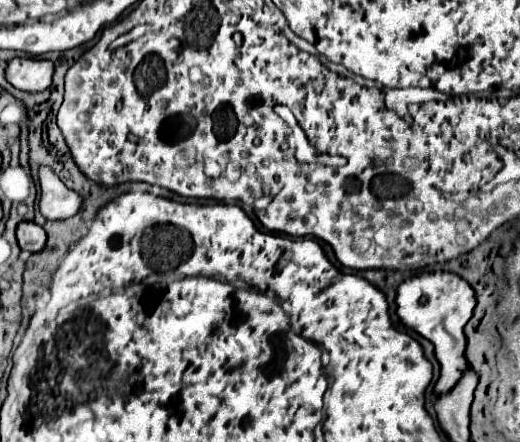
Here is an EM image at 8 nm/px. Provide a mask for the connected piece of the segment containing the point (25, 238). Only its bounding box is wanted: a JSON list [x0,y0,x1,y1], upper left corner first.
[17,223,47,253]

